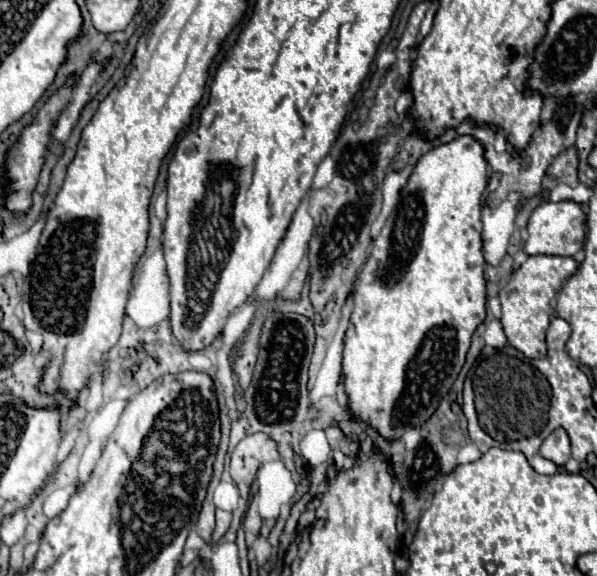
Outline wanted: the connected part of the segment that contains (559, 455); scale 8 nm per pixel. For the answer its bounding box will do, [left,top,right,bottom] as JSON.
[541,428,571,466]

